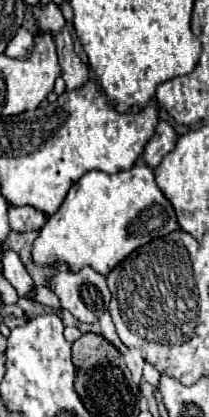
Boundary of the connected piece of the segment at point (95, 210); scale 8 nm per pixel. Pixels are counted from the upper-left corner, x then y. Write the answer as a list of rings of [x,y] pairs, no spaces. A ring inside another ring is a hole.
[[[136,163],[132,169],[114,175],[102,171],[88,171],[70,187],[60,209],[52,217],[48,217],[48,221],[40,229],[38,237],[32,243],[32,261],[42,267],[56,267],[58,263],[68,263],[70,271],[92,267],[100,275],[108,275],[134,249],[150,243],[152,239],[164,237],[176,229],[178,221],[174,217],[174,209],[158,189],[154,181],[154,171],[148,165]]]

